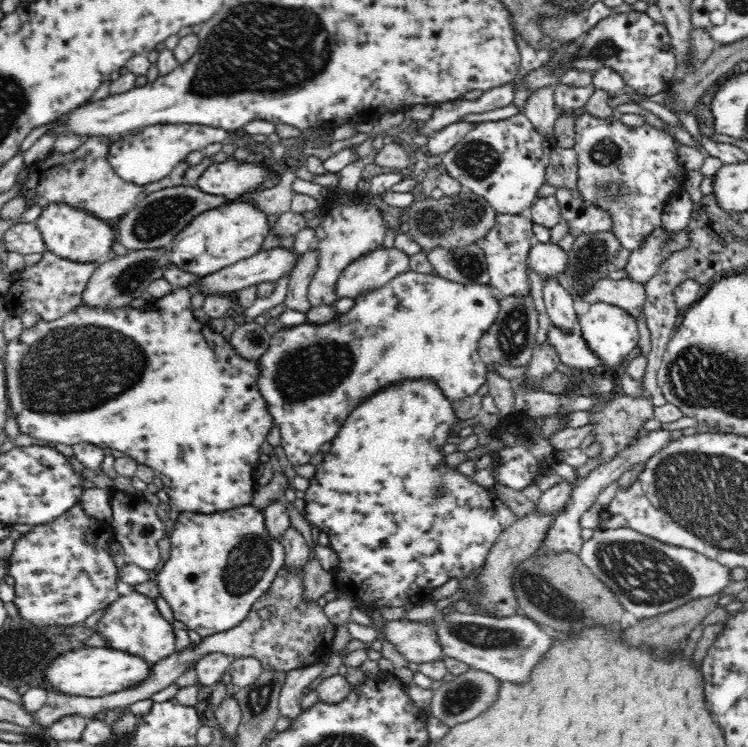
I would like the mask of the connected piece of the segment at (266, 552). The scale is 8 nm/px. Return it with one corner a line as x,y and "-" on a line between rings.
249,504
214,514
180,513
178,520
170,523
168,536
170,556
157,575
158,590
173,610
175,620
184,622
190,630
205,638
240,626
250,608
267,592
283,568
283,545
268,536
264,527
264,513

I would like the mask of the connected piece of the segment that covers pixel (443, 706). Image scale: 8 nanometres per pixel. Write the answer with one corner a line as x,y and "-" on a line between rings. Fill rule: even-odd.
468,668
466,672
454,675
452,680
440,684
440,687
433,692
428,713
436,716
448,726
456,726
456,724
472,720
492,708
498,702
498,694
500,694
498,688
500,688
500,681
495,676
482,670

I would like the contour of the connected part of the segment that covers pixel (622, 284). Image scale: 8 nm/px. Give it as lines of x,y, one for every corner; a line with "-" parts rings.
630,277
620,280
606,278
606,280
600,280
590,290
590,294
580,299
591,304
596,302
612,304
625,310
637,321
645,316
644,308
646,308
648,295
646,295
646,285
640,281

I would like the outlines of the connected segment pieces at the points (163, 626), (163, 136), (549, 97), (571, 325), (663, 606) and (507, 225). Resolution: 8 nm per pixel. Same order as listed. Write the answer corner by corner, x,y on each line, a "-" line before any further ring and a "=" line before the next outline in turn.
136,590
109,604
93,630
104,639
105,648
137,656
148,665
156,665
174,654
173,626
162,617
152,599
=
152,125
134,129
111,140
107,161
119,177
130,183
146,186
170,174
190,152
204,151
214,142
222,142
229,131
202,125
=
555,86
534,89
524,100
523,113
554,143
554,122
562,114
=
555,280
544,284
543,299
551,326
570,334
578,328
579,316
574,309
574,299
=
628,528
595,530
594,536
584,542
579,552
581,561
618,597
624,610
632,612
638,619
667,613
698,598
706,598
722,592
732,584
732,569
696,552
662,544
653,538
644,537
=
497,214
496,224
488,231
481,242
484,251
491,286
497,286
505,295
525,295
530,293
530,281
527,273
528,251
534,243
530,215
510,216

